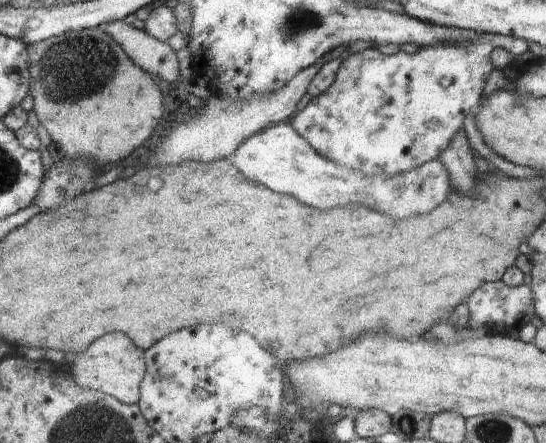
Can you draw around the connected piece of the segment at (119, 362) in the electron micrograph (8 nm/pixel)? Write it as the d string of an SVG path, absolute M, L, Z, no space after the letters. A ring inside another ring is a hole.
M106 334L106 338L93 342L86 354L76 354L71 366L71 374L82 387L102 391L120 402L137 404L140 400L139 388L146 374L145 349L141 349L126 334Z

